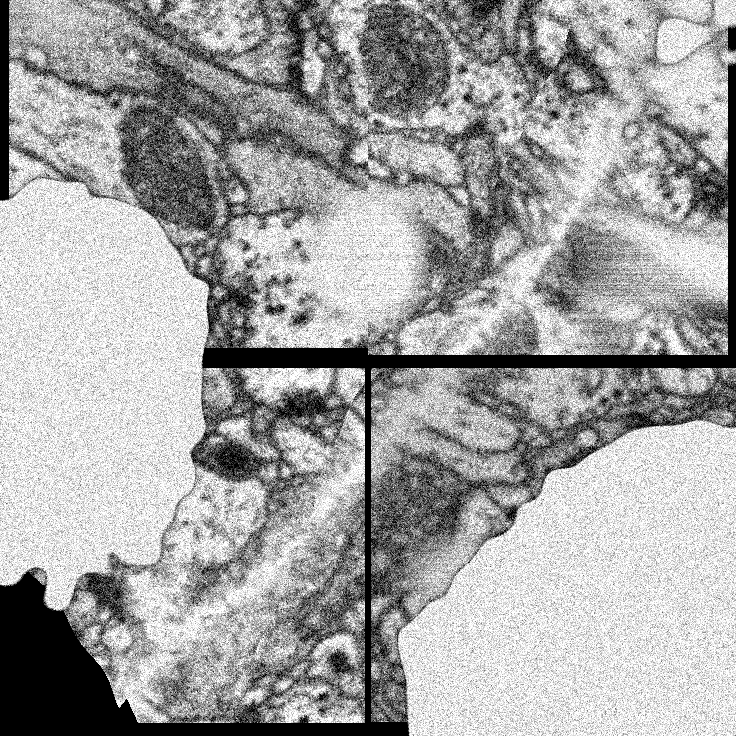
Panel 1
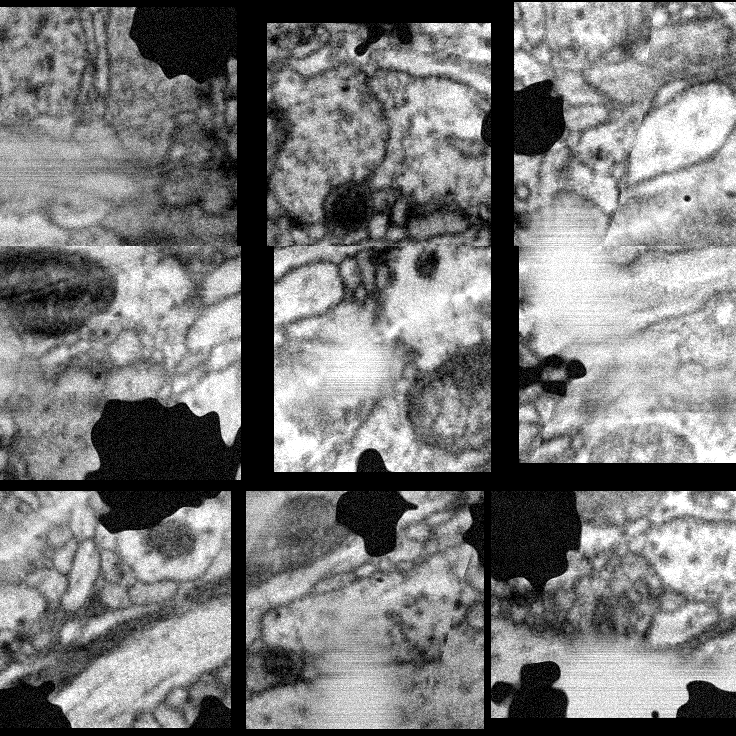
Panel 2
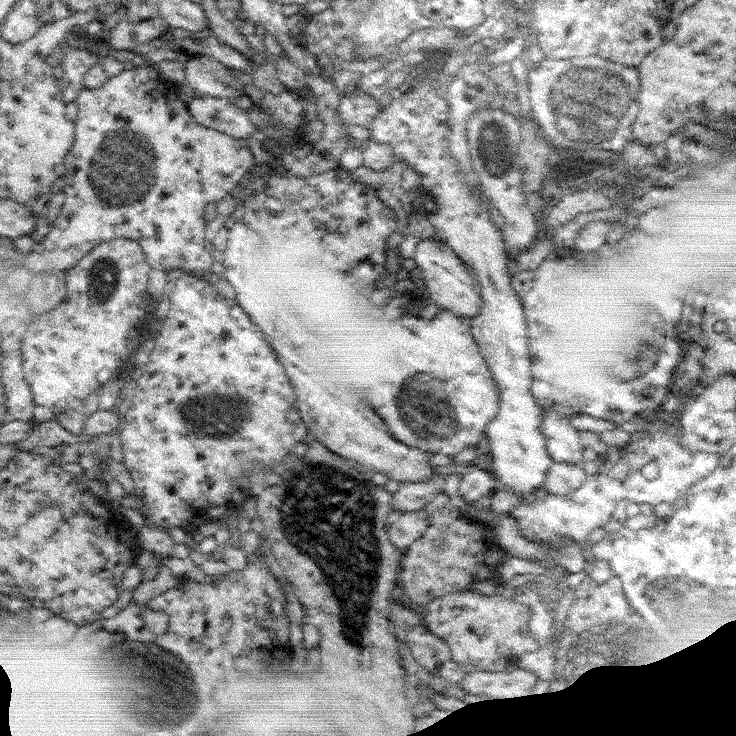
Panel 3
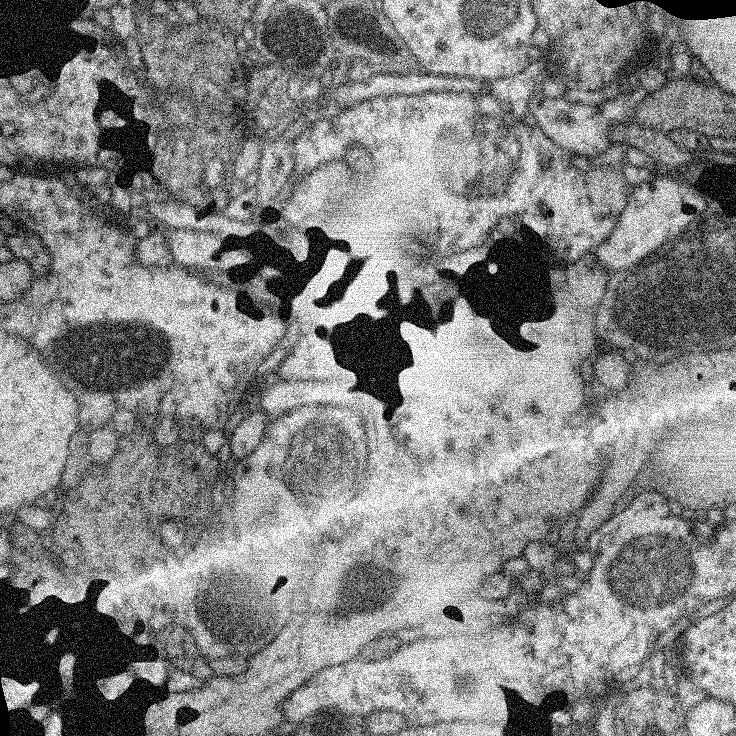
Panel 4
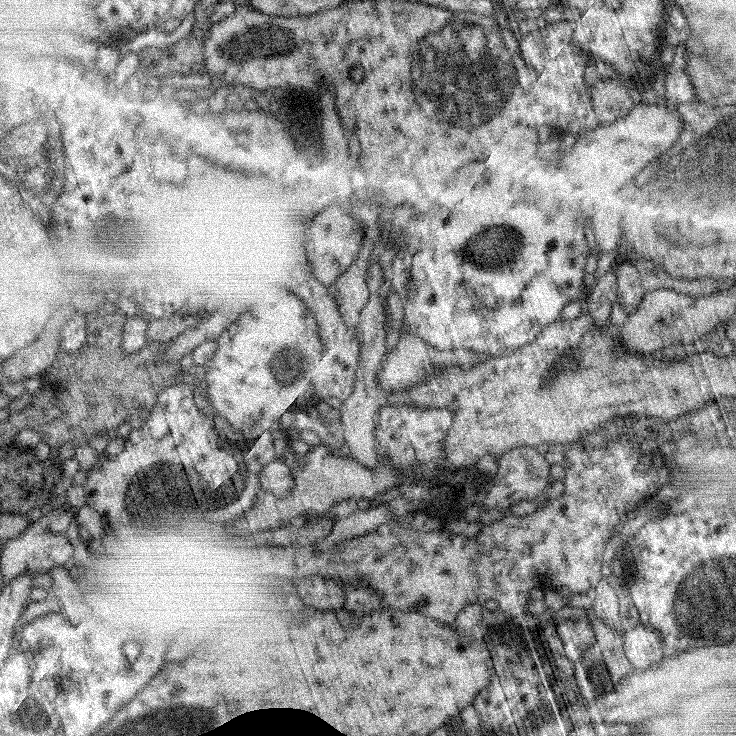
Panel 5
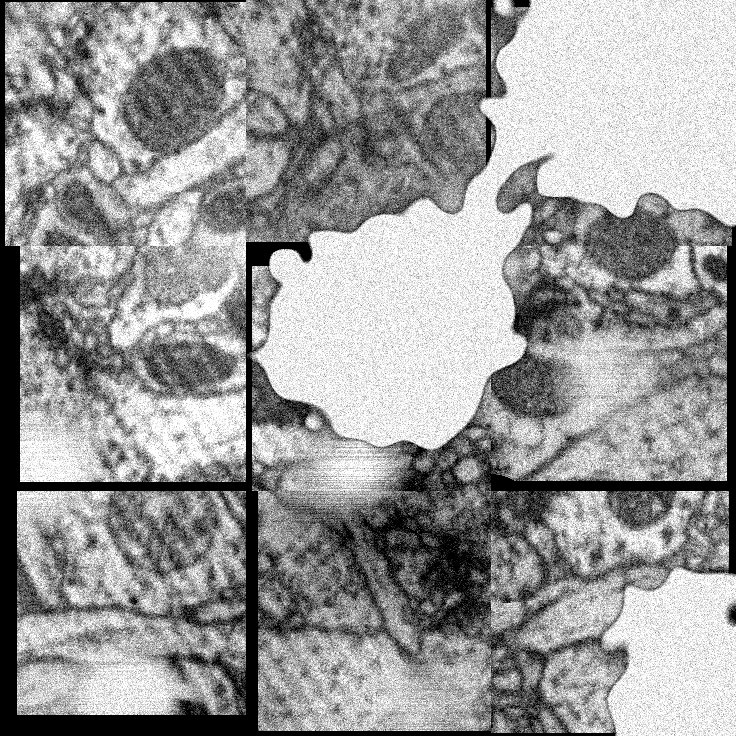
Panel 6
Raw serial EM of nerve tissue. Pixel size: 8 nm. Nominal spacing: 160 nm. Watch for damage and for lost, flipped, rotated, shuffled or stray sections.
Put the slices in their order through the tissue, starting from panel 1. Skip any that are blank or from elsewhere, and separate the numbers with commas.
1, 2, 4, 5, 6, 3

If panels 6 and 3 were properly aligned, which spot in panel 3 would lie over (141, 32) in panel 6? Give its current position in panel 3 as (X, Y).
(207, 639)

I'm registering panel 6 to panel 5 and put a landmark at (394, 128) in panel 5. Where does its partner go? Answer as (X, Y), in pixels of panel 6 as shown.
(98, 573)

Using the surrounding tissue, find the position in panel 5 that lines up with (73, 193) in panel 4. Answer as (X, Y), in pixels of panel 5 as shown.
(54, 60)

